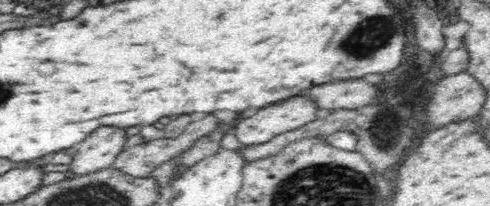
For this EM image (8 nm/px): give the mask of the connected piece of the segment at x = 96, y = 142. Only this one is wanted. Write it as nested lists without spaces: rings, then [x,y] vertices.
[[[114,127],[96,129],[94,135],[90,135],[76,147],[67,177],[72,179],[72,176],[113,168],[126,140],[125,130]]]

